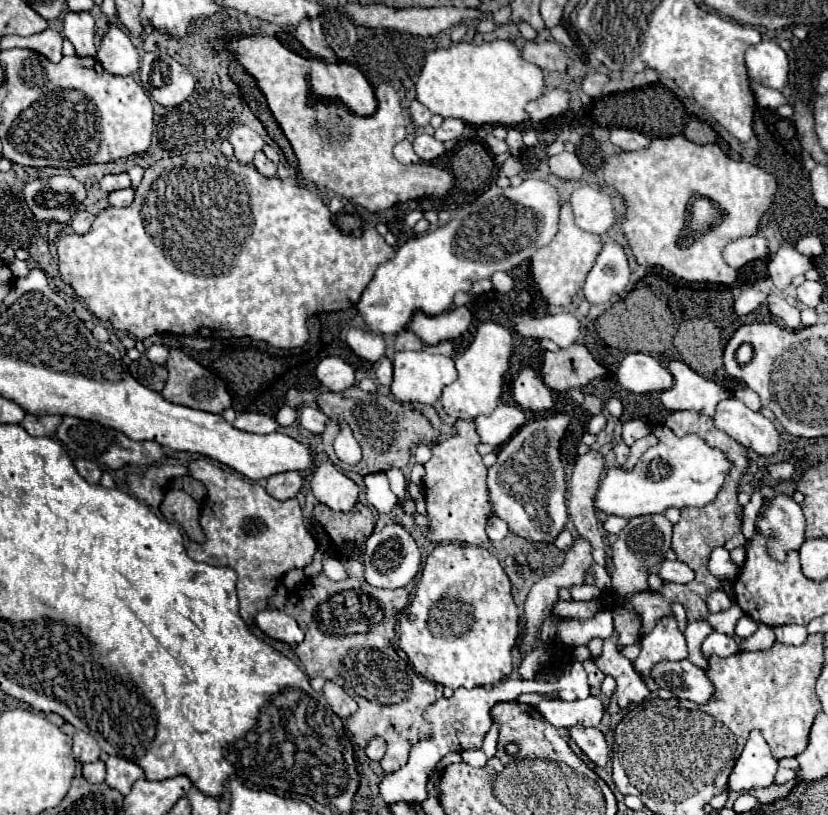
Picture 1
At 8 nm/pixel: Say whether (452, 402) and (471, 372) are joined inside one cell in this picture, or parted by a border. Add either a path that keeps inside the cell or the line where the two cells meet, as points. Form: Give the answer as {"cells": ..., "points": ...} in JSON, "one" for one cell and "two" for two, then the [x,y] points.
{"cells":"one","points":[[463,393]]}

